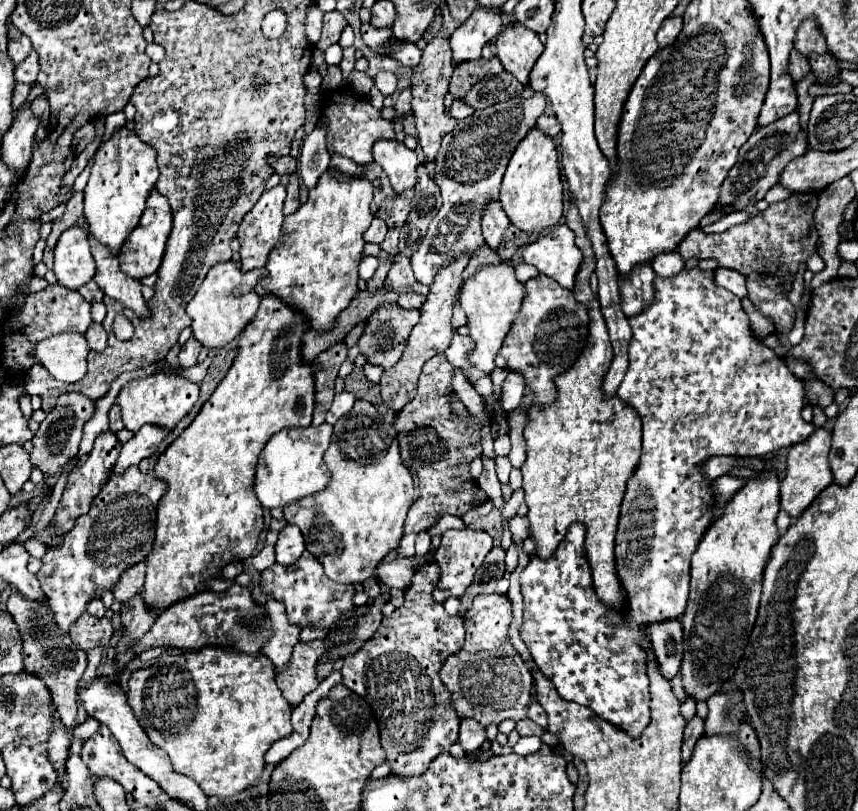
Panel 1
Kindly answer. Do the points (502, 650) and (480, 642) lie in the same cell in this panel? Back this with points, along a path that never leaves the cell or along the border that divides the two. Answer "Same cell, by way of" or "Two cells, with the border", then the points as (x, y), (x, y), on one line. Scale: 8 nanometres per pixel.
Same cell, by way of (491, 646)

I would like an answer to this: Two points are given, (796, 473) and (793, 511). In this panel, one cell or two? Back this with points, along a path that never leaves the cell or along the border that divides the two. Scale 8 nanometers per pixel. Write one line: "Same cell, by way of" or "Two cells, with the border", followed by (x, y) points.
Same cell, by way of (813, 476), (798, 502)

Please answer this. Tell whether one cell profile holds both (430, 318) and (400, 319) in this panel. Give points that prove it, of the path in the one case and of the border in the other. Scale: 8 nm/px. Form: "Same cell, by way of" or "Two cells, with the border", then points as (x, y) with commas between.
Two cells, with the border (384, 371), (393, 368), (401, 359), (401, 356), (403, 356), (404, 349), (407, 347), (408, 337), (411, 335), (413, 328), (419, 323), (420, 309)

